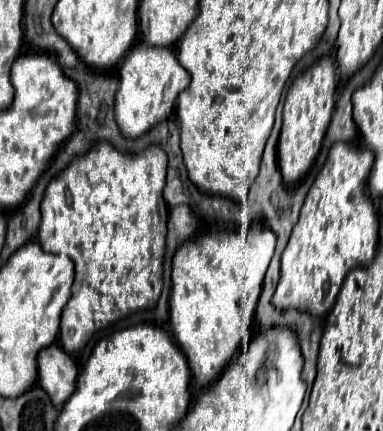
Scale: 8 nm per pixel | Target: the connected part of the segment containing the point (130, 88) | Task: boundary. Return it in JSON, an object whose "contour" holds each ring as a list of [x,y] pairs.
{"contour":[[[136,45],[128,51],[126,59],[120,63],[120,85],[116,93],[116,123],[124,137],[138,139],[148,133],[154,125],[166,121],[174,113],[176,97],[190,83],[190,73],[178,63],[172,49]]]}

